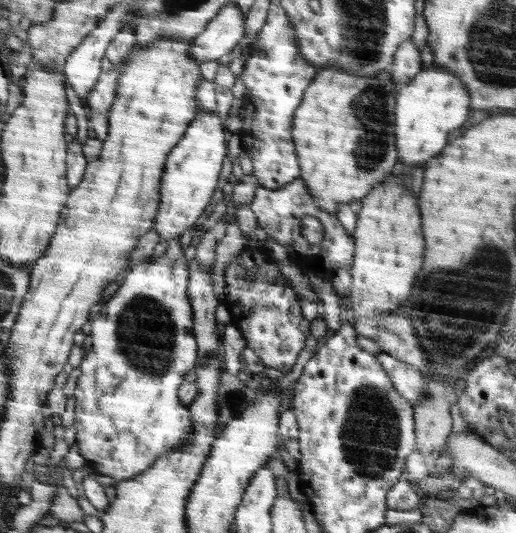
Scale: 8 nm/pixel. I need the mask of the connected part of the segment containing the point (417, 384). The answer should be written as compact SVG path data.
M384 351L377 355L378 361L384 366L384 370L392 378L394 387L408 402L416 404L427 394L427 382L422 374L412 365L398 360Z

